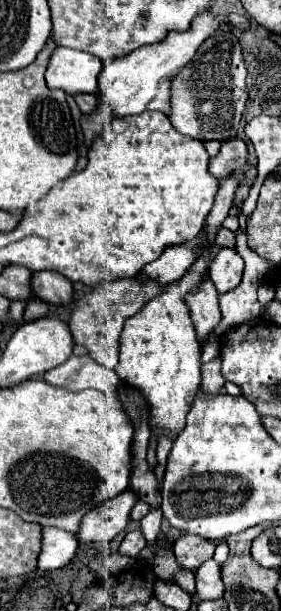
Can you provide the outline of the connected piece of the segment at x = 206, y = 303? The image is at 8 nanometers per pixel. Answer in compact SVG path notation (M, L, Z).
M206 280L200 284L198 292L194 292L186 298L186 302L190 306L198 342L200 342L200 346L204 346L206 338L214 332L216 324L220 324L220 320L222 320L220 306L218 306L218 292L216 292L214 284L210 280Z

